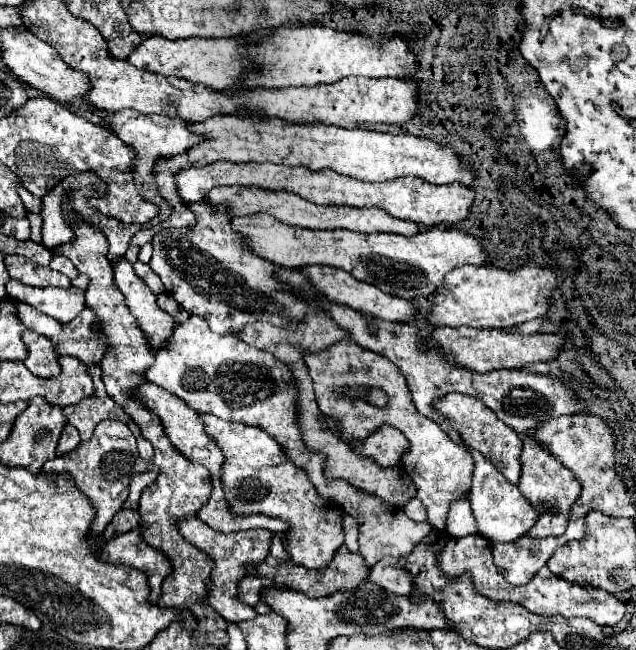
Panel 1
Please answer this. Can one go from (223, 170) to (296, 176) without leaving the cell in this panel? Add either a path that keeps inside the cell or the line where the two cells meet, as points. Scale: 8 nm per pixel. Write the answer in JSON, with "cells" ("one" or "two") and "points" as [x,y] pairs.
{"cells":"one","points":[[259,179]]}

